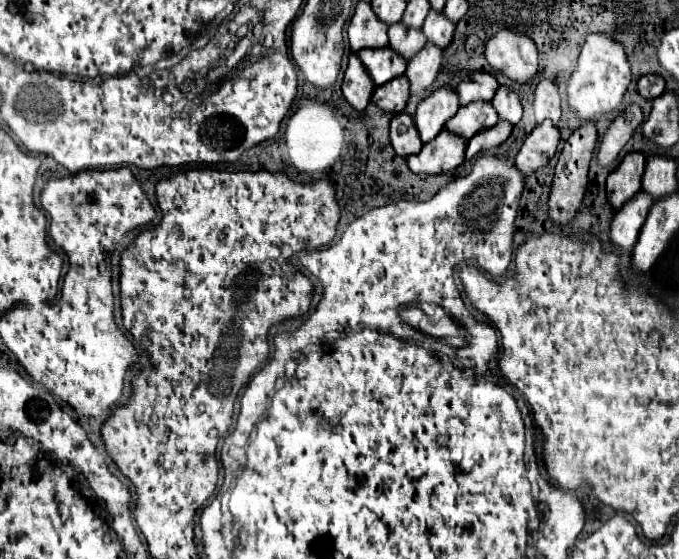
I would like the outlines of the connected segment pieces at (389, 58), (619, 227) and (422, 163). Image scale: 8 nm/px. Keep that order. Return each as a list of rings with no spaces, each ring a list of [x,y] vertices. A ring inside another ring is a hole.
[[[387,46],[385,48],[365,48],[357,54],[359,54],[361,62],[365,64],[375,86],[381,86],[381,84],[401,76],[407,68],[405,60],[401,60],[401,56],[397,56],[397,52],[393,52]]]
[[[639,190],[637,196],[633,196],[633,200],[627,200],[621,206],[621,210],[615,212],[613,222],[611,222],[611,242],[621,252],[633,250],[651,204],[653,200],[649,200],[649,196],[645,196],[645,192]]]
[[[441,130],[429,144],[423,144],[419,154],[409,156],[407,164],[417,174],[449,172],[465,160],[465,148],[467,140],[457,140],[457,136],[449,136],[449,132]]]

